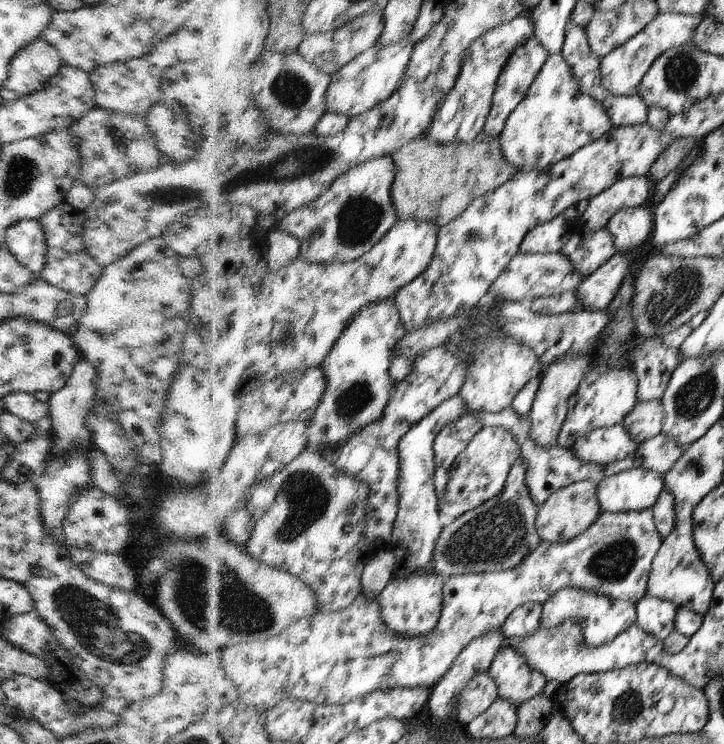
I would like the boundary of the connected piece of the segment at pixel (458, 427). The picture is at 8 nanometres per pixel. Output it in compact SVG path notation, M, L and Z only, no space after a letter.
M468 414L450 424L436 438L436 485L440 500L446 495L451 480L451 469L455 466L458 456L483 427L477 414Z

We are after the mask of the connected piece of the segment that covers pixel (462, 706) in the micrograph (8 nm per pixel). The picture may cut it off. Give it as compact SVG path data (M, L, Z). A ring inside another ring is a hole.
M489 669L482 673L477 673L463 688L457 696L457 721L464 727L474 718L498 699L497 687L489 674Z

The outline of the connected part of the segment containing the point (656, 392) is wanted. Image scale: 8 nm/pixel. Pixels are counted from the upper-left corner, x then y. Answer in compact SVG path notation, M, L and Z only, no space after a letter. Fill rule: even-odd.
M660 336L649 337L640 341L635 349L631 350L631 370L639 378L638 400L652 401L662 399L666 391L672 372L681 362L681 351L678 348L670 348L661 342Z

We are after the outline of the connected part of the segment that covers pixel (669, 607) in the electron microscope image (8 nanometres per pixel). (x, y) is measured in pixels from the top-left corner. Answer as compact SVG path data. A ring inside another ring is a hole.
M648 595L635 603L638 614L636 626L656 639L664 641L675 628L678 606L665 599L658 599Z

